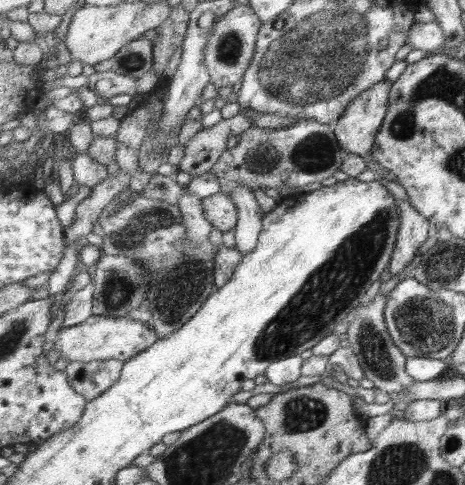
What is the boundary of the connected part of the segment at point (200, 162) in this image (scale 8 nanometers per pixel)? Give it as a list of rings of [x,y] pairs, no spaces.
[[[243,113],[229,120],[221,118],[217,125],[202,129],[187,142],[178,167],[192,178],[208,172],[222,158],[229,136],[241,136],[253,127],[254,120]]]

